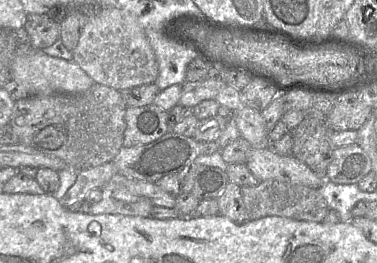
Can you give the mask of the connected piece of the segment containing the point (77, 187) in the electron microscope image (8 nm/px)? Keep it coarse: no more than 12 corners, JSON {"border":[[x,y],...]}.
{"border":[[114,163],[77,170],[61,200],[85,200],[117,173]]}

